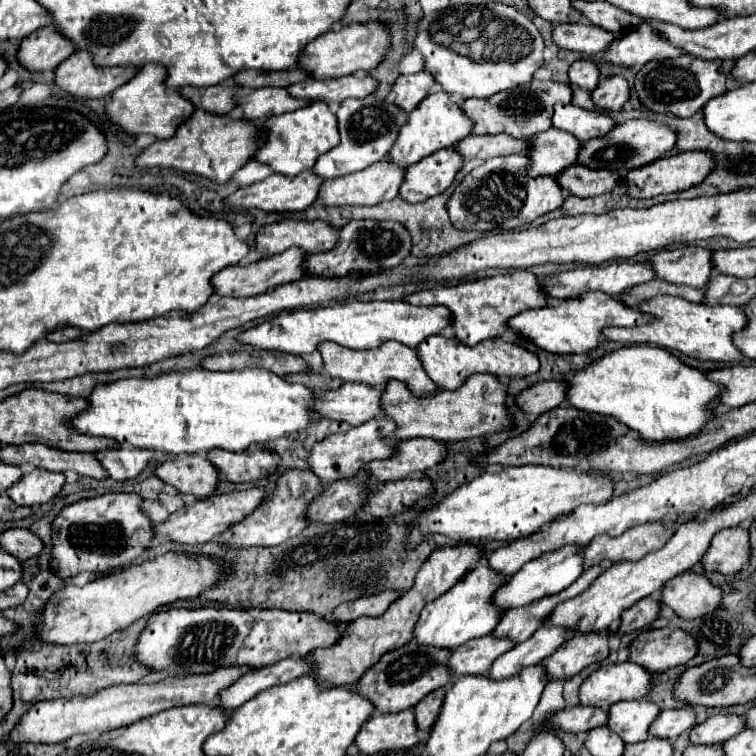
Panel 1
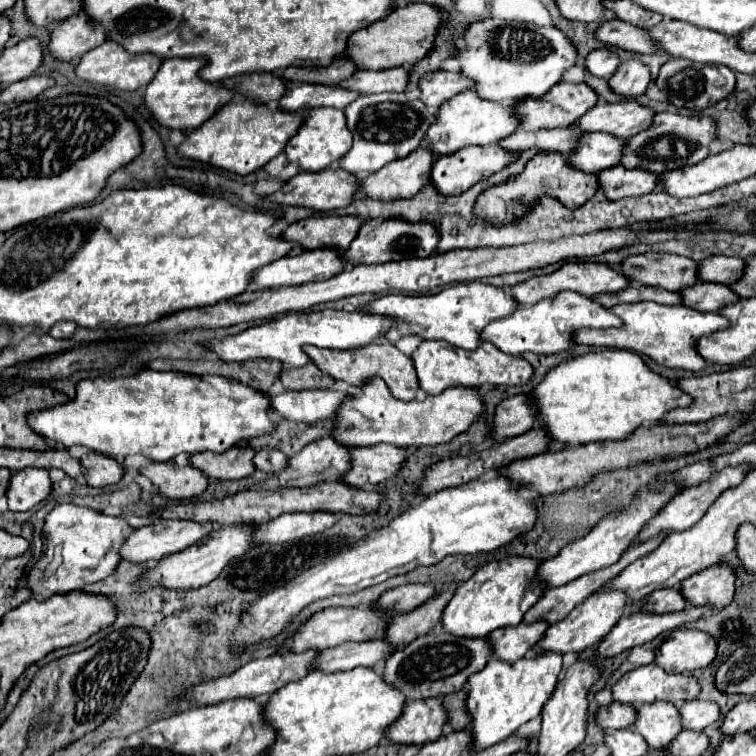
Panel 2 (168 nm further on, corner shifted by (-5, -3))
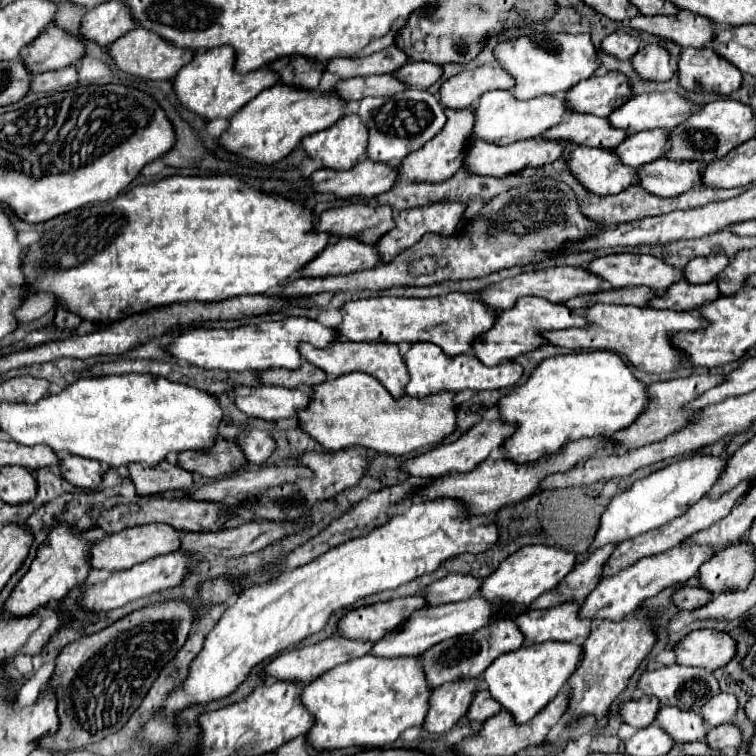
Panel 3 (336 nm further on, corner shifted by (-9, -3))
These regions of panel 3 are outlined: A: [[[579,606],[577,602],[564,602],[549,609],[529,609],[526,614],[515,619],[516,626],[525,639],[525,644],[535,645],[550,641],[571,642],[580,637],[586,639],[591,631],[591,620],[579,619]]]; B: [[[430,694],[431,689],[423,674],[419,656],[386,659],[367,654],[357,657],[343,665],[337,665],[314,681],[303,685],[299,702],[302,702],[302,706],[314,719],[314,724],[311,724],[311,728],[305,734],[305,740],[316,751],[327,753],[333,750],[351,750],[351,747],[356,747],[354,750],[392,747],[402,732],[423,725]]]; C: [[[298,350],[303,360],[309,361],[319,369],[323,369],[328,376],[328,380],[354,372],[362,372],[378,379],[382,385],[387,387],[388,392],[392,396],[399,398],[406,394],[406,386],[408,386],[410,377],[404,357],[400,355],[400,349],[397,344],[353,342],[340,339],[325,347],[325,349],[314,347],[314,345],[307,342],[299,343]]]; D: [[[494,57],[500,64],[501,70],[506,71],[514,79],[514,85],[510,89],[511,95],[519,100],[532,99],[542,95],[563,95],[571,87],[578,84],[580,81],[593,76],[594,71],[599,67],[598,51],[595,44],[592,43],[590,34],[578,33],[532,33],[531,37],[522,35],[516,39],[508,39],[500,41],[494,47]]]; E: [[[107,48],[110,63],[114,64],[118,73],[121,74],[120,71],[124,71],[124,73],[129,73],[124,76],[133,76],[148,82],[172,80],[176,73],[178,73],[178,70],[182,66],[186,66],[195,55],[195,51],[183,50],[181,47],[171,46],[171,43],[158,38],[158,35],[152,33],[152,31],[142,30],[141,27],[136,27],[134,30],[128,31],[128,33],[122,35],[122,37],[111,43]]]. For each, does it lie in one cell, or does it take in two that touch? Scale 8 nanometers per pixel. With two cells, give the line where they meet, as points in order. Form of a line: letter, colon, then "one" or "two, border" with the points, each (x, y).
A: one
B: one
C: one
D: one
E: one

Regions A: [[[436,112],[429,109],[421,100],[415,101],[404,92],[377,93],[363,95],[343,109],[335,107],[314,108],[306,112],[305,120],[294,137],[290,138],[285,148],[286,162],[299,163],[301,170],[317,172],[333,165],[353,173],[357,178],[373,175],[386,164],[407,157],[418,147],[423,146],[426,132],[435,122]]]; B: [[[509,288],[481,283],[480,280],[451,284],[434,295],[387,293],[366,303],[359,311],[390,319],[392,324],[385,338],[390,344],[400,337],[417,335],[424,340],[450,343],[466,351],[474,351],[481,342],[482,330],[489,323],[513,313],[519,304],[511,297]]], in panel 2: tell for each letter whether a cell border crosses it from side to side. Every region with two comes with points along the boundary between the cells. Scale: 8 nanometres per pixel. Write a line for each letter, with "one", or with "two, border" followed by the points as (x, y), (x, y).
A: two, border (344, 110), (346, 125), (352, 136), (352, 144), (336, 162), (337, 164)
B: one

